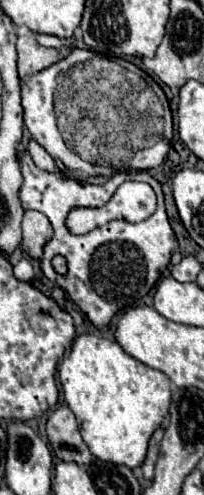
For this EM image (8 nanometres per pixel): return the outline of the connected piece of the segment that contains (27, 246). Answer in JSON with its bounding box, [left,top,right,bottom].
[21,210,53,258]

